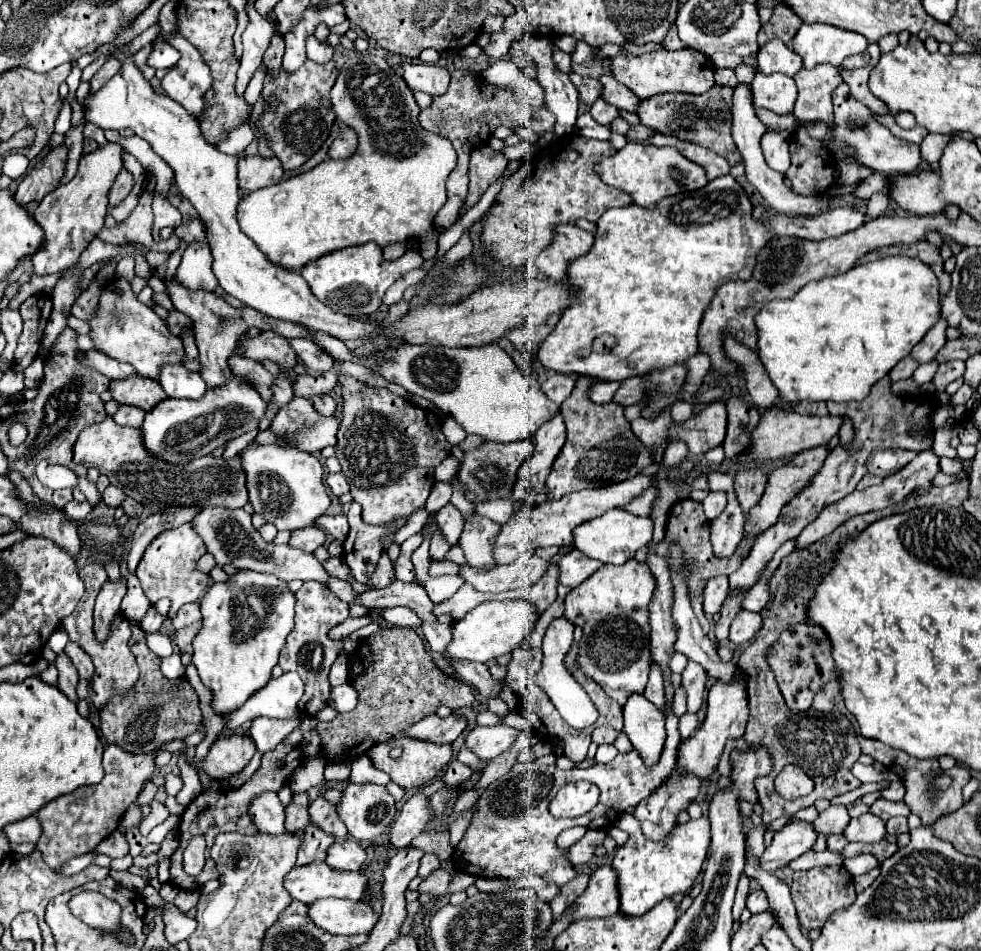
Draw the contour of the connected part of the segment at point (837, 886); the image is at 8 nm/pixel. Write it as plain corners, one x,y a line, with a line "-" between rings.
812,868
806,872
794,872
794,882
790,886
790,894
798,912
798,922
802,930
822,928
828,916
840,908
848,908
856,900
856,890
852,884
852,876
846,868

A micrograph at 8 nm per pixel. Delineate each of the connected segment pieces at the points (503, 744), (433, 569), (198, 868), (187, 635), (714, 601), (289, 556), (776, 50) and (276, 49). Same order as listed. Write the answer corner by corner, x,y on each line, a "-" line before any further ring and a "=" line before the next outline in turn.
476,726
466,736
466,748
472,750
480,760
492,760
516,740
518,730
508,726
=
448,560
430,564
430,576
444,576
444,574
458,574
458,564
=
202,834
194,836
184,850
184,872
190,876
198,876
204,868
204,850
206,850
206,840
=
196,622
196,624
190,624
190,626
186,626
186,628
176,630
174,642
176,642
176,646
178,646
178,650
180,650
180,652
192,654
192,646
190,646
190,644
192,644
194,636
198,634
198,630
200,630
200,622
=
716,576
710,582
706,582
706,588
704,588
704,612
708,616
720,612
724,600
728,598
728,592
730,592
730,582
728,582
726,576
=
204,508
202,512
196,514
196,518
192,520
192,528
196,534
202,536
204,544
206,544
206,550
216,558
216,564
218,566
224,566
224,564
232,564
234,568
250,568
250,570
256,570
256,572
268,572
268,574
274,574
286,582
290,580
322,580
324,584
330,586
330,590
346,600
348,604
354,602
354,596
356,592
352,590
352,586
336,576
330,576
326,572
326,568
314,558
314,554
306,554
306,552
298,552
294,550
292,546
288,544
282,544
282,546
276,546
272,542
266,542
258,530
252,526
250,522
250,514
244,512
242,508
238,510
228,510
228,508
=
770,40
758,50
758,72
774,74
782,72
786,76
796,76
802,70
802,58
790,50
782,40
=
273,36
269,47
263,56
263,63
267,68
267,74
277,77
282,66
282,58
285,52
285,43
281,36

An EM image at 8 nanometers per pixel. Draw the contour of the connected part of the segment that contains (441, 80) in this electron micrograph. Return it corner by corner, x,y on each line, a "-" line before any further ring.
404,64
402,76
412,90
426,92
430,96
444,94
450,84
450,72
436,64

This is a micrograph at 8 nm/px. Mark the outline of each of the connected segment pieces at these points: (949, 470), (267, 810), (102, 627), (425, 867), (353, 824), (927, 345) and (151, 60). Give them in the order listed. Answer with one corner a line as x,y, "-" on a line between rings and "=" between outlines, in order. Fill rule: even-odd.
942,458
940,468
942,468
944,474
958,474
958,472
964,470
964,466
962,466
962,462
958,458
=
262,792
248,804
248,814
260,832
284,832
284,806
276,792
=
122,576
118,582
106,580
102,586
98,598
96,598
96,608
94,608
94,632
98,640
106,640
108,636
108,626
114,620
114,616
120,612
120,602
126,594
126,578
=
424,854
422,860
420,860
420,870
418,870
418,876
422,880
426,880
436,868
440,868
440,860
434,856
434,854
=
349,783
348,788
342,792
340,802
336,804
336,812
352,838
356,838
358,842
374,842
390,830
390,824
396,818
396,802
384,786
-
372,818
374,818
374,824
370,822
=
940,318
938,324
934,324
934,328
930,328
930,332
924,336
924,340
920,344
914,346
914,352
910,354
918,364
926,364
930,360
936,358
938,350
946,344
946,320
=
158,32
158,36
152,40
152,52
146,60
146,64
154,70
160,70
160,68
172,68
176,62
178,62
180,54
176,52
176,48
172,48
166,38
164,38
164,32

